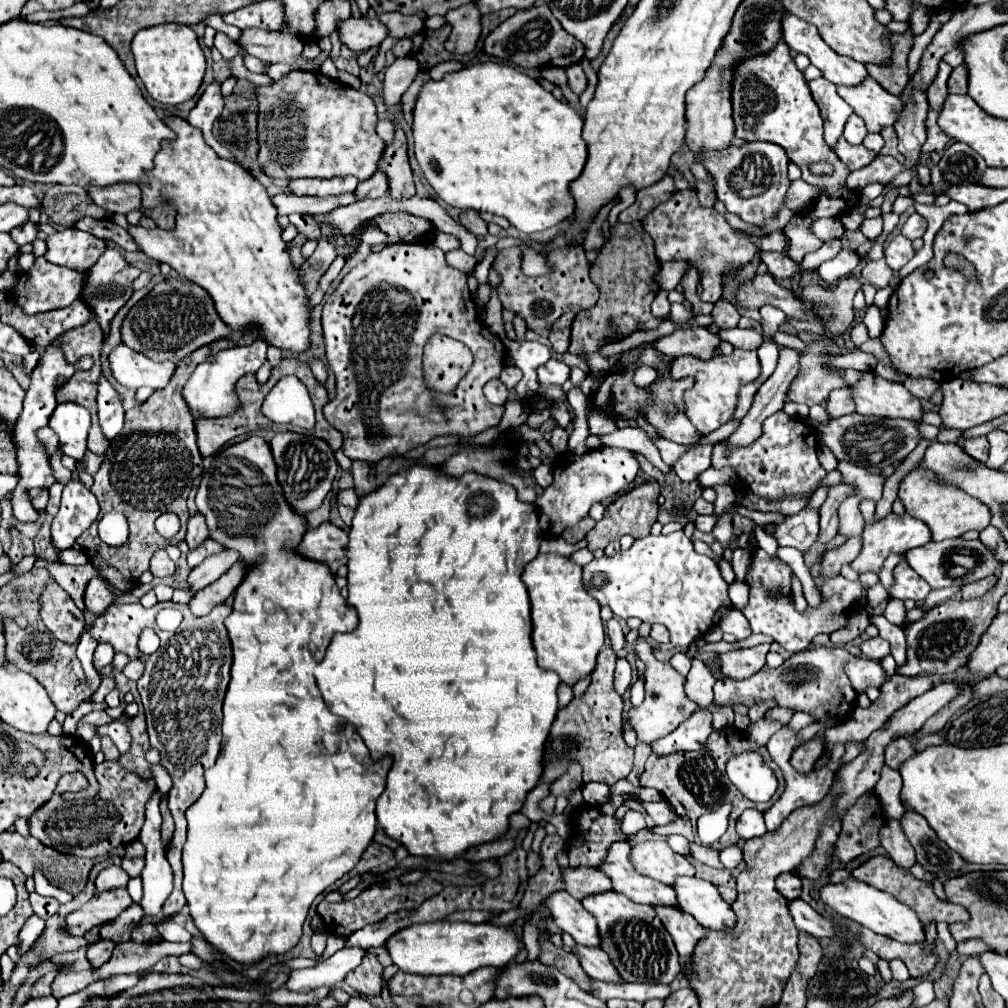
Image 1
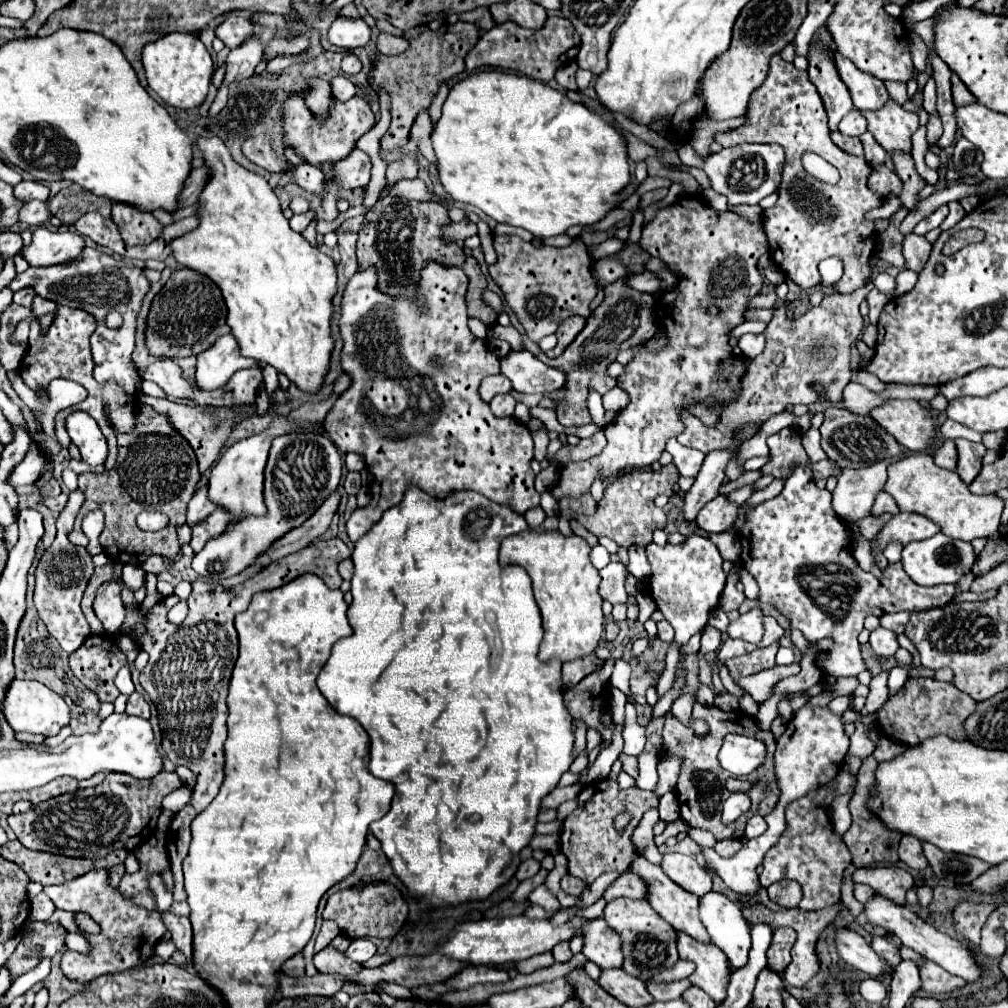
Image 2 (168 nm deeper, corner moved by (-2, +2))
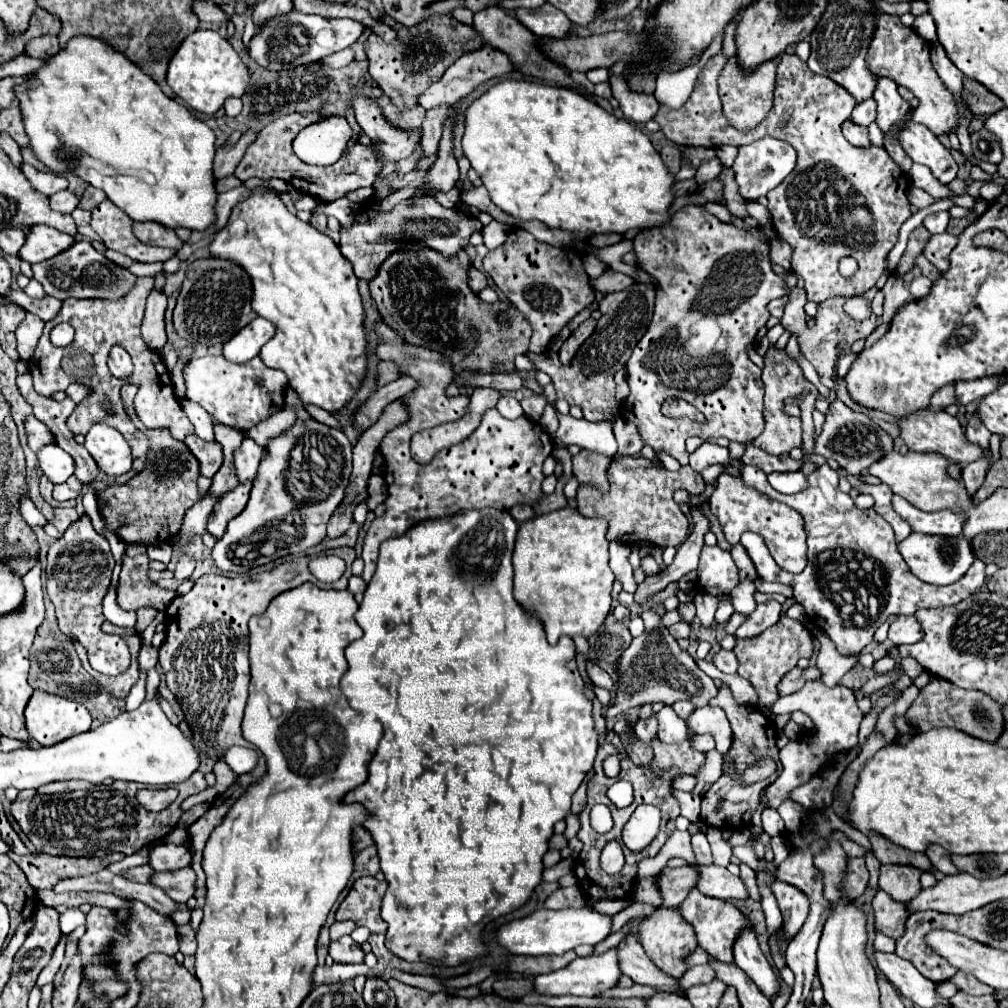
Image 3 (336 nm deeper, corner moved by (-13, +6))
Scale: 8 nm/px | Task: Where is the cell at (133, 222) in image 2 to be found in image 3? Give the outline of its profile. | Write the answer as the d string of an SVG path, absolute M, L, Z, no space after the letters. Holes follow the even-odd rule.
M132 222L132 232L144 244L168 246L174 250L178 250L182 246L182 240L174 234L174 230L168 230L166 226L158 224L158 222Z

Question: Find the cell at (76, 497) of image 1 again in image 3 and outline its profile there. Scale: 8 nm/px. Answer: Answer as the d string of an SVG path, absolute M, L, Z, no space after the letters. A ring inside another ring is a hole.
M82 514L66 528L64 536L50 546L46 566L46 592L56 608L60 630L64 634L70 634L88 650L88 660L92 668L110 676L116 676L130 666L130 652L126 642L100 630L104 622L102 598L110 584L114 564L116 562L112 558L110 546L104 544L104 536L94 530L88 514Z

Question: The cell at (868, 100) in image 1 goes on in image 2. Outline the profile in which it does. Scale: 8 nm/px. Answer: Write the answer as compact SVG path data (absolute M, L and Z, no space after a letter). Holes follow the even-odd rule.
M889 100L881 110L863 112L863 116L867 118L867 130L887 152L911 154L911 134L919 128L917 114L905 112Z

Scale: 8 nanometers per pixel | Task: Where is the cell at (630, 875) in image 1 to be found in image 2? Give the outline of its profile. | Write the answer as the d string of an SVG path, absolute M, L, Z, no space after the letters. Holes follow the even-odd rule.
M637 856L633 862L631 862L631 868L637 876L641 876L647 886L649 886L649 904L651 908L661 916L665 918L673 928L677 928L677 932L683 932L683 934L689 934L691 938L695 938L697 942L703 942L703 944L709 944L711 938L699 918L699 896L683 890L681 886L677 886L659 866L647 862L643 856Z

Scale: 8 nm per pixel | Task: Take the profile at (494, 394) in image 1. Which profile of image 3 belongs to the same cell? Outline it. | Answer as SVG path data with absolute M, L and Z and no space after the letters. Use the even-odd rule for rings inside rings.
M502 396L500 400L498 400L498 412L504 416L504 418L508 418L508 420L516 420L516 418L520 418L522 414L524 414L524 410L522 410L522 406L520 406L520 402L514 398L514 396Z

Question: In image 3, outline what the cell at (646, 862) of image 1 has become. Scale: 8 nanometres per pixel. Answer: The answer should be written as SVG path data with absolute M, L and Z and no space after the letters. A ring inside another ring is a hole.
M694 864L694 868L698 870L698 884L696 888L706 894L706 896L714 896L714 898L748 898L748 892L742 884L742 880L734 874L730 874L726 868L722 866L704 866L704 864Z

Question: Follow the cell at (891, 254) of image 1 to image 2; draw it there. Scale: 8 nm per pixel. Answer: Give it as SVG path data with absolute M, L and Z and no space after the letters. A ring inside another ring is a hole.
M907 234L905 242L903 242L903 256L907 262L907 268L913 272L921 272L925 266L925 260L929 260L931 254L931 242L925 240L925 236L917 236L917 234Z

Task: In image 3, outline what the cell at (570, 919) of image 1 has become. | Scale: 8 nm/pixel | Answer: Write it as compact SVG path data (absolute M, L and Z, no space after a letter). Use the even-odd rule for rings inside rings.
M626 934L620 944L616 946L618 950L618 968L626 976L630 976L638 984L648 984L656 986L660 992L678 992L676 982L672 976L666 976L660 972L644 954L640 942L634 938L634 934Z

